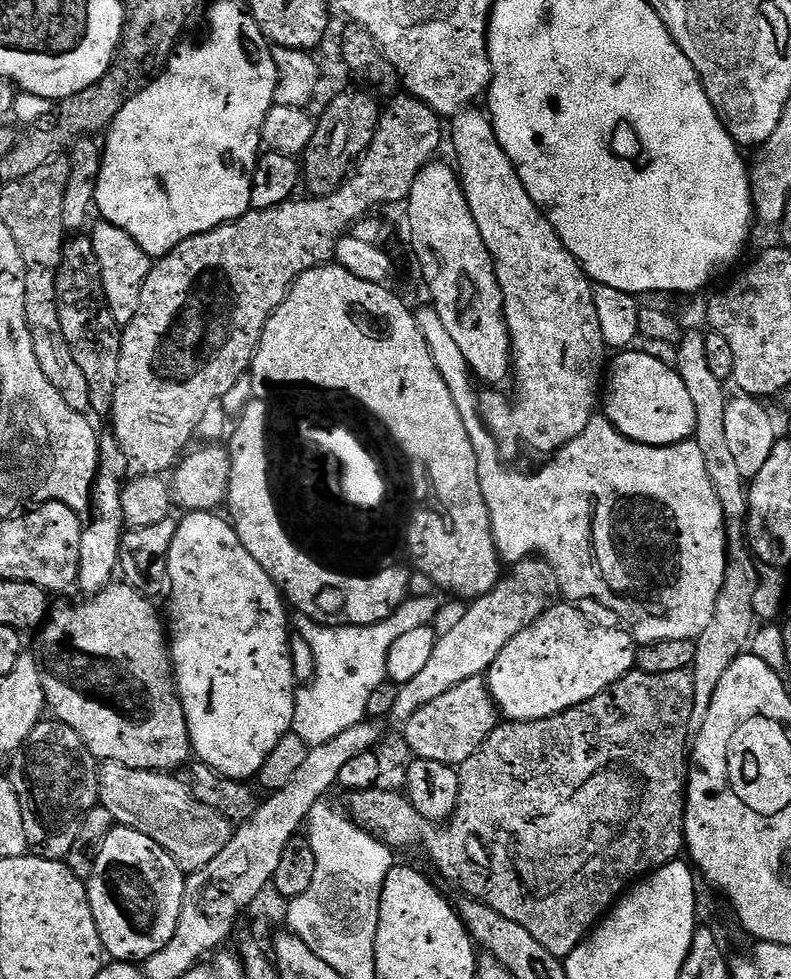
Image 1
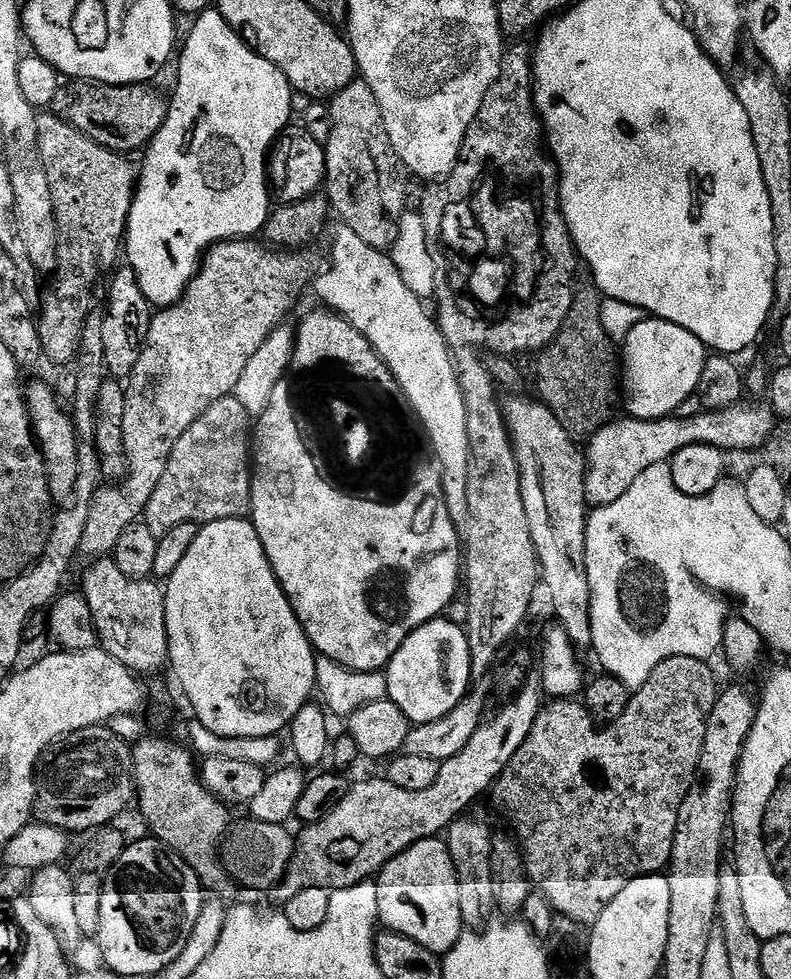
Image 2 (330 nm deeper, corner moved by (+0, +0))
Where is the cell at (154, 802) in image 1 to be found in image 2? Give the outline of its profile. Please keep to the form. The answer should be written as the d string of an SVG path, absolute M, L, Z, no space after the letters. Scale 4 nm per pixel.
M253 818L246 819L245 824L240 824L229 831L222 844L222 863L224 869L231 874L241 889L253 888L256 892L267 893L280 883L280 879L286 874L286 870L292 861L292 850L294 847L293 833L288 833L288 828L283 824L274 822L262 822Z

